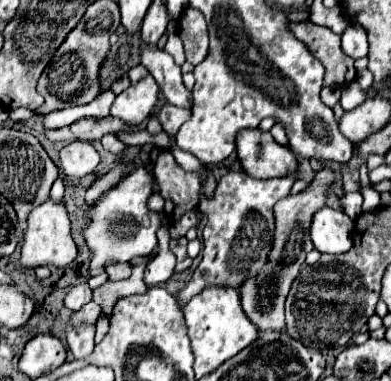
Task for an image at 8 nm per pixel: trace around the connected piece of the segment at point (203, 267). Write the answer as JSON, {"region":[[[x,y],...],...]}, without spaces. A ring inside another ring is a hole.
{"region":[[[228,171],[216,181],[214,197],[200,195],[198,209],[206,215],[204,227],[204,257],[194,269],[192,279],[182,289],[182,299],[202,293],[206,287],[232,287],[238,291],[254,271],[262,269],[270,253],[270,235],[274,231],[274,205],[290,193],[296,177],[252,179],[244,171]]]}

